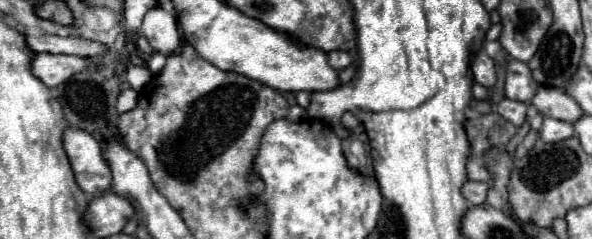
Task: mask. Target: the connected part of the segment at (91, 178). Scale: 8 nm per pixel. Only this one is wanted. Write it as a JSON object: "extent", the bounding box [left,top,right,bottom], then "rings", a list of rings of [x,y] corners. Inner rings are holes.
{"extent":[63,127,111,197],"rings":[[[69,127],[63,135],[63,145],[77,185],[89,197],[97,197],[111,189],[111,169],[103,157],[101,145],[89,133]]]}

